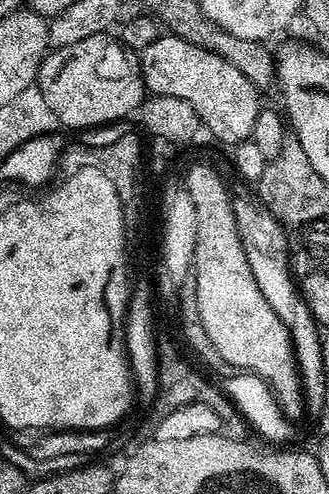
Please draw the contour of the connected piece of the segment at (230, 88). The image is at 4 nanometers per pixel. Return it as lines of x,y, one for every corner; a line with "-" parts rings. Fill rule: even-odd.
171,33
161,34
159,39
146,45
146,49
139,52
139,57
144,86
151,94
182,97
182,101
190,101
203,130
209,131
220,143
235,145
251,140
254,117
258,117
262,110
261,92
239,69
234,69
230,61

